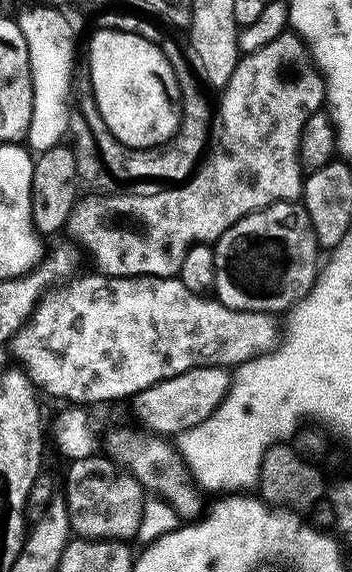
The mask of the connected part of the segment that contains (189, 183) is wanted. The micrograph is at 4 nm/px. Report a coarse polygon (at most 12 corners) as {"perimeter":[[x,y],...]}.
{"perimeter":[[299,36],[244,53],[221,152],[162,192],[93,190],[67,232],[106,276],[303,192],[325,81]]}

